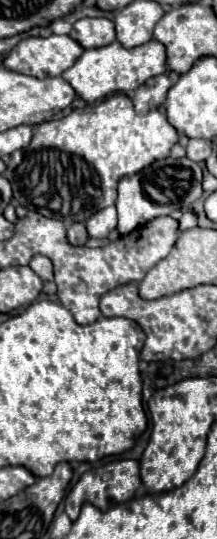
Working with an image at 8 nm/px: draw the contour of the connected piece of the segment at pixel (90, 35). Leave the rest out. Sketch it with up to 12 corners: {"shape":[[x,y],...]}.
{"shape":[[106,17],[74,23],[70,37],[84,49],[116,41],[114,23]]}

